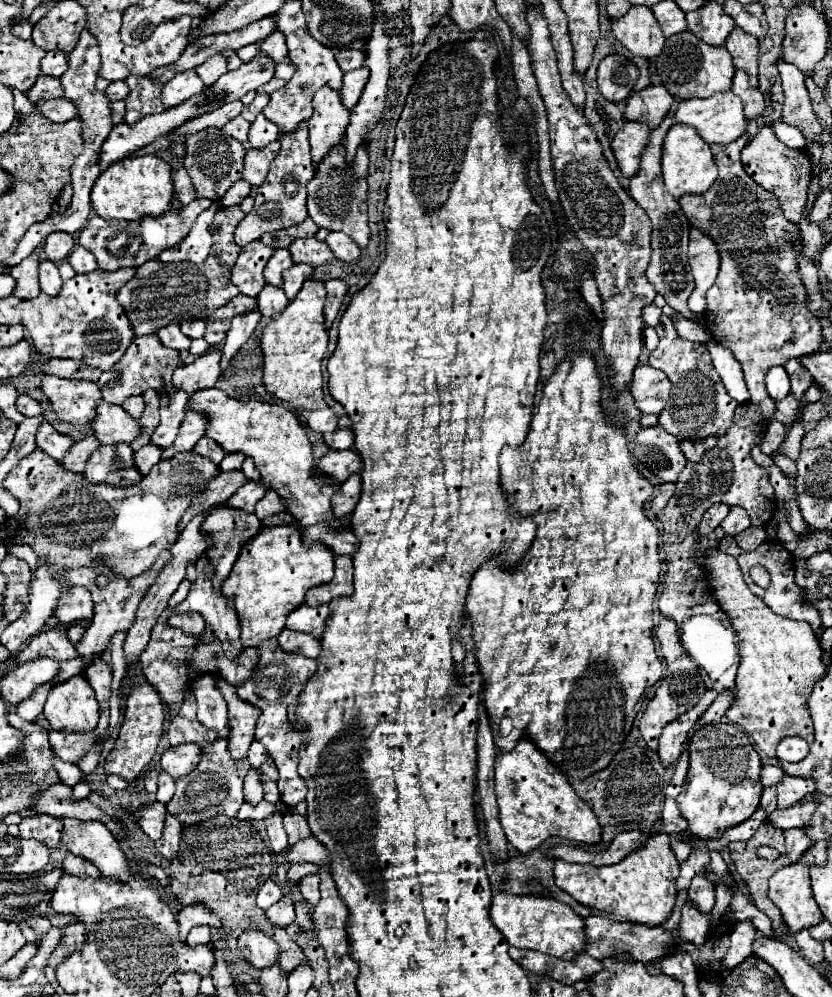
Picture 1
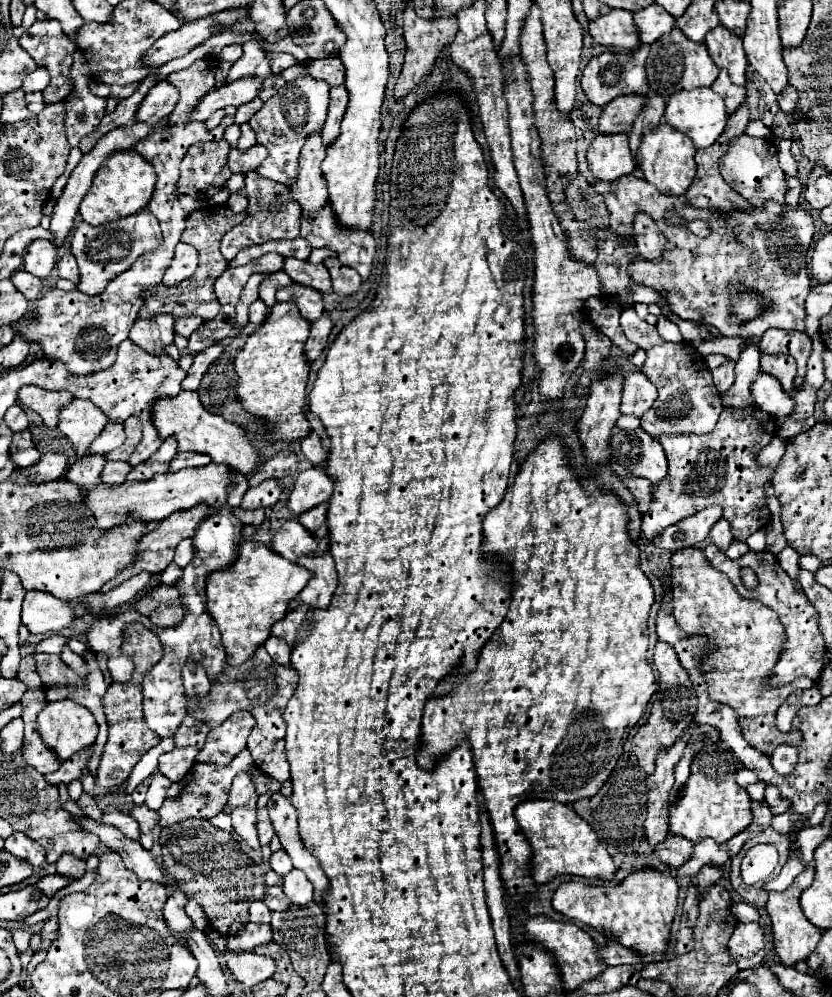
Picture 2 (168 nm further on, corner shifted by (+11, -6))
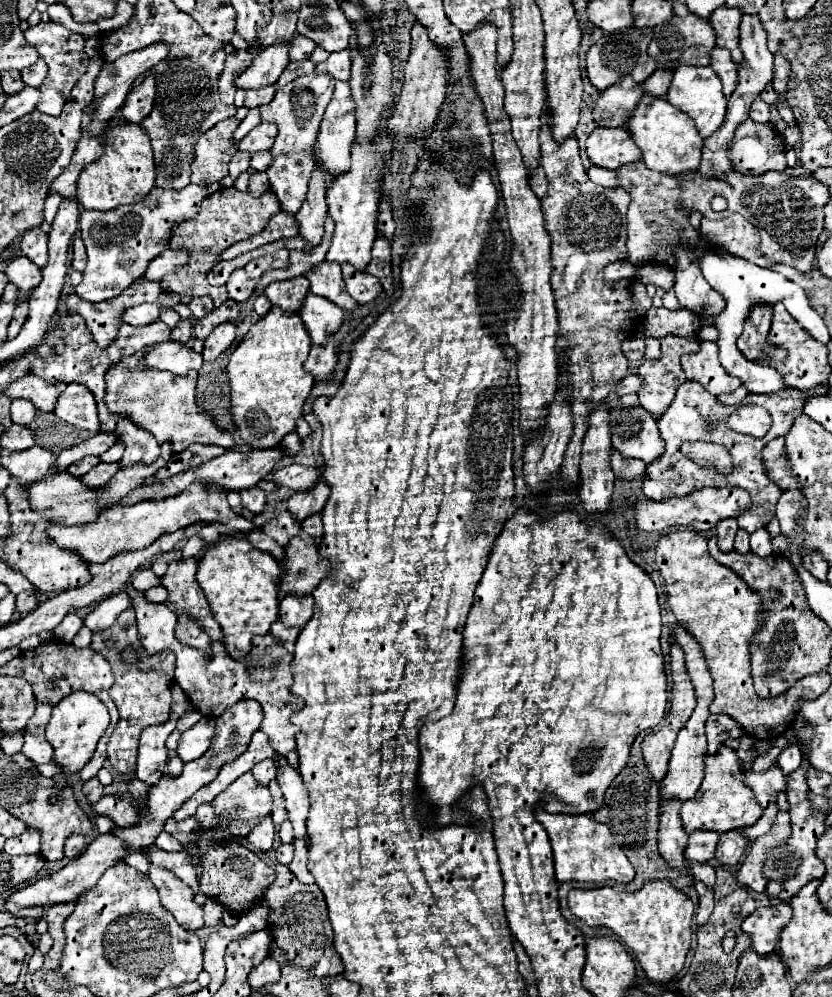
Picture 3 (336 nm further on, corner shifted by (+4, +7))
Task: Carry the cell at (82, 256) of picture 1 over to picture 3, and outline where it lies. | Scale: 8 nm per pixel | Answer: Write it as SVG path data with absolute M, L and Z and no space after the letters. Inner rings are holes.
M75 238L75 242L73 242L73 262L71 262L71 268L83 272L85 270L85 264L87 264L87 254L85 254L83 240L81 238Z

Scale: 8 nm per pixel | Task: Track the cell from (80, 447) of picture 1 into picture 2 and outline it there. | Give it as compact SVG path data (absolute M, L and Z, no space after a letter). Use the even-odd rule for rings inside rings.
M46 453L40 457L40 461L28 469L22 469L16 477L16 483L24 483L24 481L54 481L64 477L68 469L68 455L62 453Z

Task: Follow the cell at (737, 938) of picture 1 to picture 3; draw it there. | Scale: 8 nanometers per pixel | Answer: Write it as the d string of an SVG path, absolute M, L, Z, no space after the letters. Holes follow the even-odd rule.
M787 902L755 910L743 920L743 932L753 940L753 948L759 954L771 954L777 946L779 932L787 926L793 912Z

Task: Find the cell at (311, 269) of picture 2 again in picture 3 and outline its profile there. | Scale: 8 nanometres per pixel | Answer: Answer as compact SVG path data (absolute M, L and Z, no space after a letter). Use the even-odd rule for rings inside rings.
M327 260L321 262L319 272L311 272L307 280L311 282L311 294L323 296L347 312L359 308L359 304L347 294L345 282L341 278L341 268L337 264L327 264Z

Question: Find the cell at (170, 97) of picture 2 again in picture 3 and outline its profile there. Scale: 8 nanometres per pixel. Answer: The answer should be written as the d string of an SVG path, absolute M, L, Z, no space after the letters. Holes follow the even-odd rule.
M147 76L137 88L133 88L121 108L121 116L127 122L139 124L145 116L149 116L155 100L155 76Z

